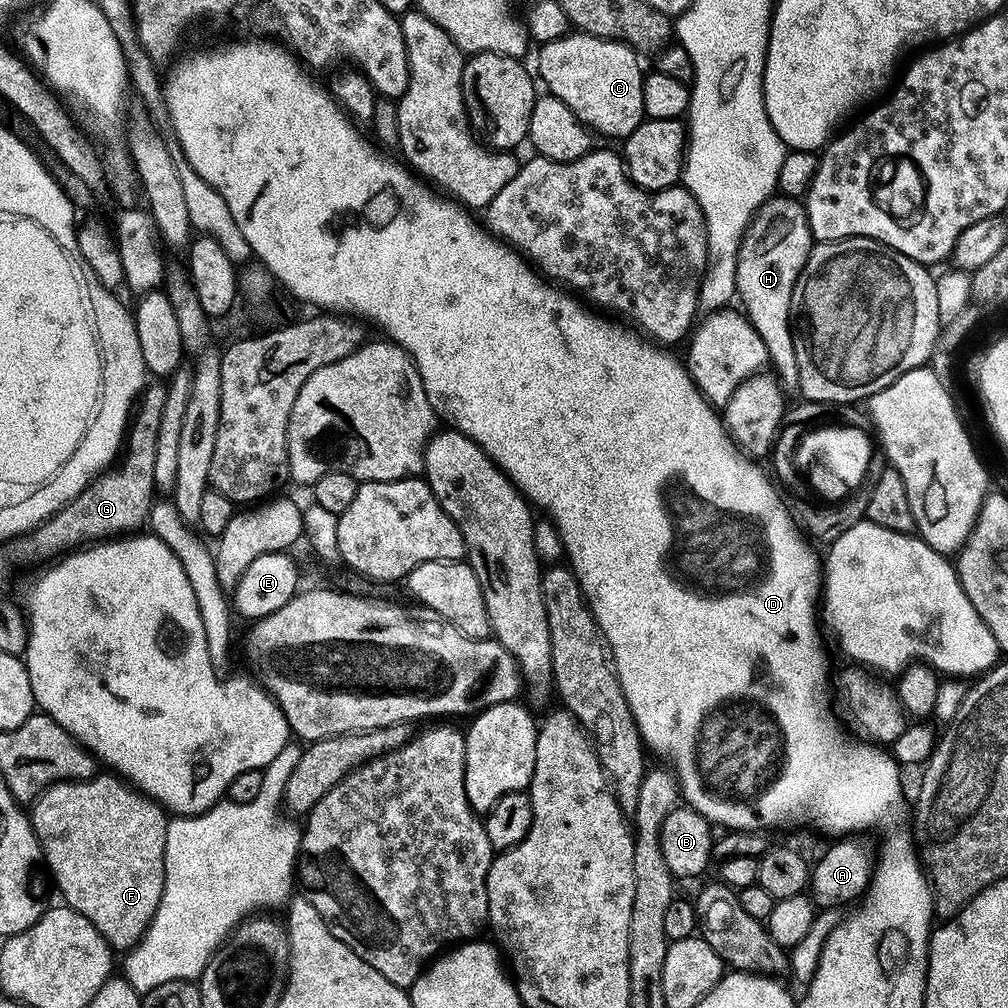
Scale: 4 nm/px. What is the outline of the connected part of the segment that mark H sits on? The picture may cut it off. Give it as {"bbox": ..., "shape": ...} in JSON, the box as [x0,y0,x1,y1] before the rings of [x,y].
{"bbox":[736,194,813,390],"shape":[[[776,194],[753,216],[736,255],[736,296],[744,303],[744,315],[766,346],[771,367],[776,367],[775,375],[788,390],[796,390],[800,386],[790,323],[792,295],[798,278],[804,275],[804,267],[813,247],[807,207],[799,199]]]}

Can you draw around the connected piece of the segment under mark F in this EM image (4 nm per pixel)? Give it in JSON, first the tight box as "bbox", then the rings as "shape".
{"bbox":[30,774,169,950],"shape":[[[97,774],[91,780],[77,780],[75,782],[57,782],[45,788],[42,795],[31,805],[30,819],[32,830],[40,840],[40,849],[44,852],[44,863],[47,871],[52,871],[52,876],[56,879],[56,884],[60,887],[60,892],[64,895],[63,903],[67,907],[74,909],[78,914],[82,914],[94,927],[100,931],[102,938],[114,950],[131,950],[139,944],[146,934],[150,922],[160,905],[160,899],[164,893],[164,855],[166,854],[166,830],[168,829],[169,817],[165,809],[161,808],[156,801],[144,795],[139,788],[128,783],[127,780],[115,775]]]}

